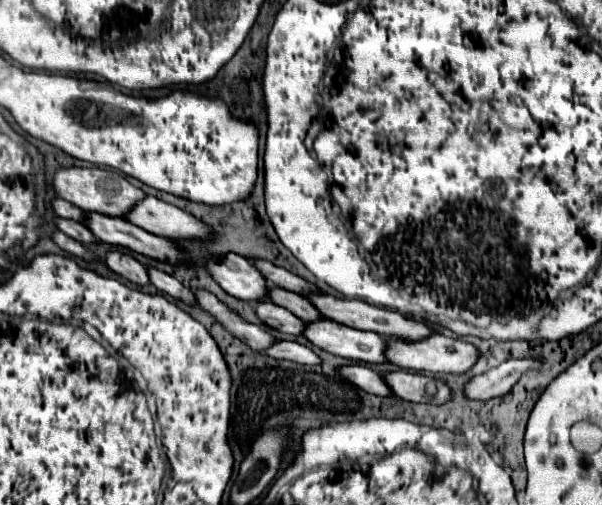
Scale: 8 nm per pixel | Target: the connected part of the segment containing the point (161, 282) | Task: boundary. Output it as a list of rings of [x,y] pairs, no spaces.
[[[146,267],[146,269],[148,269],[148,275],[150,275],[150,283],[152,283],[154,287],[158,287],[162,293],[168,293],[168,295],[172,295],[172,297],[176,297],[176,299],[182,299],[182,301],[188,303],[188,305],[196,305],[192,291],[186,289],[180,281],[176,281],[176,279],[170,277],[168,273],[158,271],[158,269],[154,269],[154,267]]]

